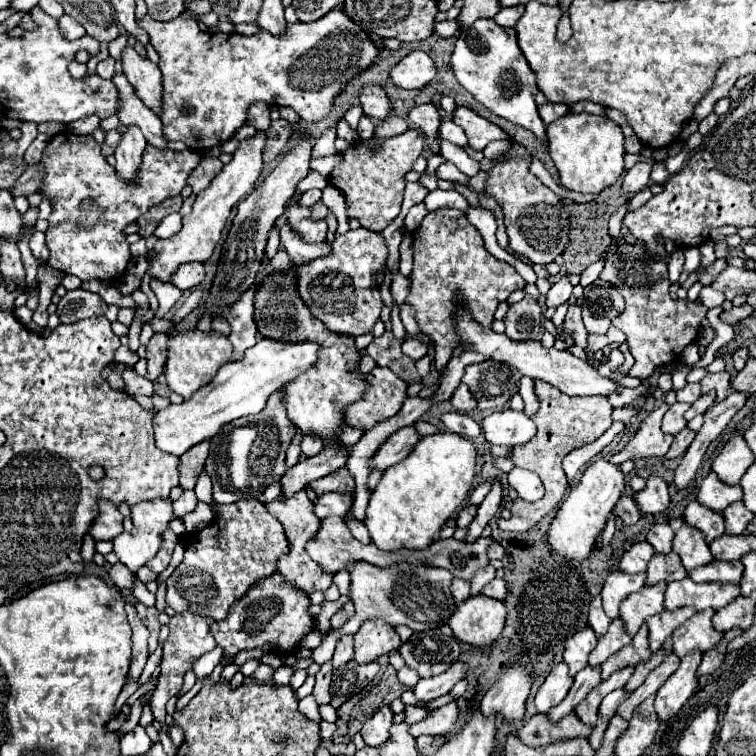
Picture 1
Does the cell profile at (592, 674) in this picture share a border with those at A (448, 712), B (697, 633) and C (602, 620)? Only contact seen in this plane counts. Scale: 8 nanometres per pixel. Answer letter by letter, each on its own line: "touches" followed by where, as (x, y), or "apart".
A: apart
B: apart
C: apart

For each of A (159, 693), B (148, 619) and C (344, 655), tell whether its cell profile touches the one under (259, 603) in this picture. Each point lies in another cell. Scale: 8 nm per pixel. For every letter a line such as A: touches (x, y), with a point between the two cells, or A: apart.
A: touches (212, 633)
B: apart
C: apart

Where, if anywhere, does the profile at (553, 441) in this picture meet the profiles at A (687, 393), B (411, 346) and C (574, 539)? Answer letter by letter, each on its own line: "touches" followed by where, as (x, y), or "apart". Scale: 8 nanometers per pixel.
A: apart
B: apart
C: touches (566, 494)

